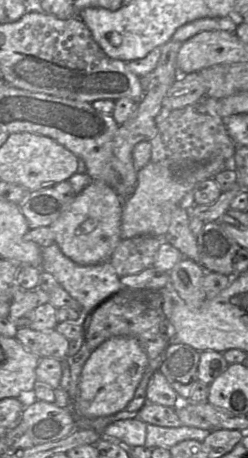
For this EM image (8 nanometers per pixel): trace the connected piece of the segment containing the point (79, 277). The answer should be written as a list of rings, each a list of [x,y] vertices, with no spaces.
[[[56,243],[46,248],[42,248],[41,271],[51,273],[60,286],[62,286],[70,296],[77,300],[81,305],[79,317],[85,322],[86,313],[91,310],[101,299],[124,288],[120,282],[120,277],[116,274],[110,260],[95,265],[78,265],[66,257]]]

